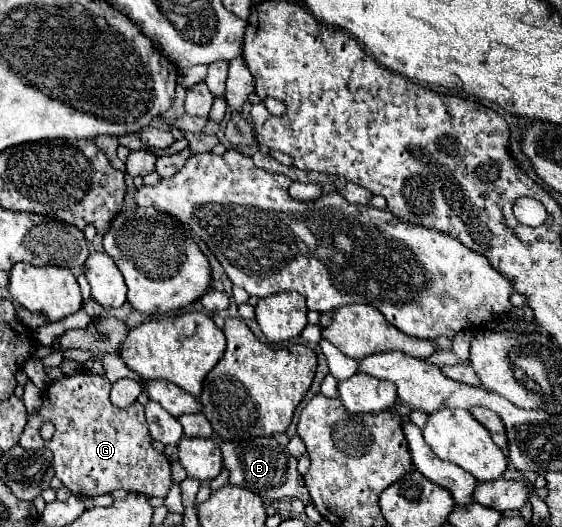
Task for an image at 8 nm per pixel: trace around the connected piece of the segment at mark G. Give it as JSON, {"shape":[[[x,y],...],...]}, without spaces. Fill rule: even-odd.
{"shape":[[[75,372],[71,376],[63,376],[55,382],[51,382],[45,392],[43,392],[43,404],[35,414],[29,414],[27,426],[21,434],[19,444],[25,450],[35,450],[35,448],[49,448],[53,452],[53,468],[55,476],[77,496],[87,498],[87,496],[97,496],[97,494],[109,494],[117,488],[123,488],[127,492],[141,492],[147,496],[159,496],[165,498],[173,480],[171,480],[171,464],[165,458],[163,452],[155,450],[151,446],[151,434],[145,422],[145,412],[143,404],[137,400],[127,406],[127,408],[117,408],[109,400],[109,390],[111,382],[105,376],[97,376],[91,372]],[[51,420],[55,424],[55,436],[45,442],[39,436],[39,426],[43,422]]]}

